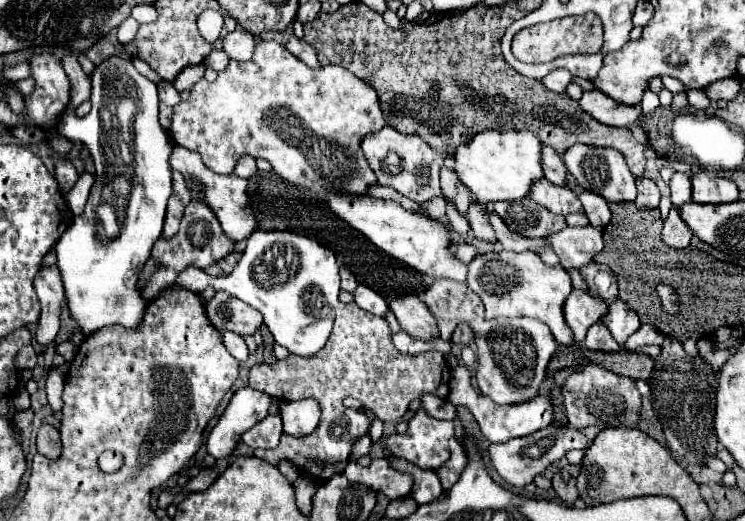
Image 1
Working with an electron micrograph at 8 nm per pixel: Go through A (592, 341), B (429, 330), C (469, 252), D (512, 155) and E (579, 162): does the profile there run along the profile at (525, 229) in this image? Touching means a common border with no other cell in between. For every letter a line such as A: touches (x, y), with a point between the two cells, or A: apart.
A: apart
B: apart
C: apart
D: touches (509, 201)
E: apart

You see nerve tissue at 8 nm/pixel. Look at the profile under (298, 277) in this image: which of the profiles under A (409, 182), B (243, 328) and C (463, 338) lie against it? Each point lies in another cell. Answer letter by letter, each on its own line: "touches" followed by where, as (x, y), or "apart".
A: apart
B: touches (245, 303)
C: apart

